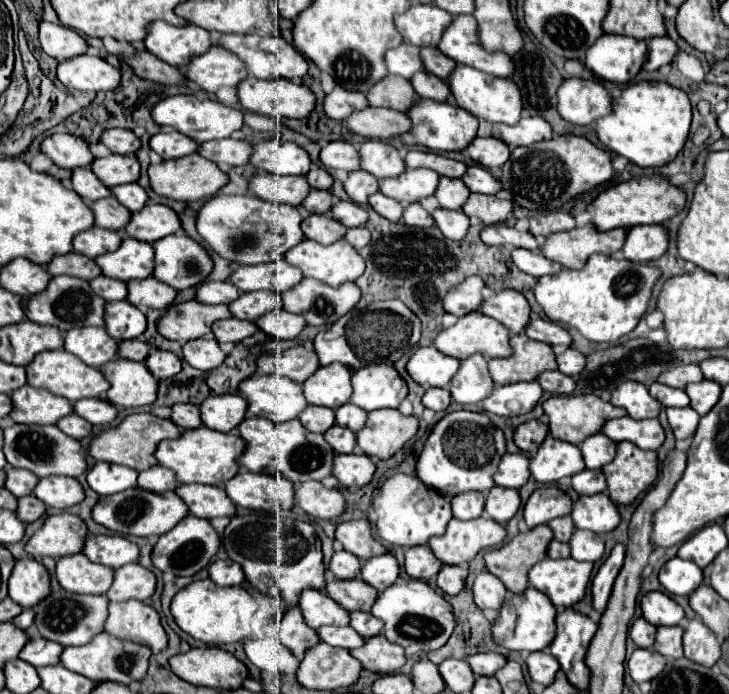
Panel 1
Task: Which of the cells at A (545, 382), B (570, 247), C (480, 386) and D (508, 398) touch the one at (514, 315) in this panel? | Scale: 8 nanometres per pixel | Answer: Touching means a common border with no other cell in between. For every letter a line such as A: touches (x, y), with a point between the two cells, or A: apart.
A: apart
B: apart
C: apart
D: apart

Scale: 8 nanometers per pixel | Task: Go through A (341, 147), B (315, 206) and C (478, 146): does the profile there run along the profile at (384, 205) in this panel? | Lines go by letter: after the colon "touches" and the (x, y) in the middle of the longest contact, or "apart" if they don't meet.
A: apart
B: apart
C: apart

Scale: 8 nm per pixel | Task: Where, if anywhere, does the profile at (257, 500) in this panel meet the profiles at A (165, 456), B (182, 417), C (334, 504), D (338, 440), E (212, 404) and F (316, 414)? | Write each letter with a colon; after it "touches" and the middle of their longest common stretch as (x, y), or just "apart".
A: touches (231, 477)
B: apart
C: touches (294, 495)
D: apart
E: apart
F: apart

